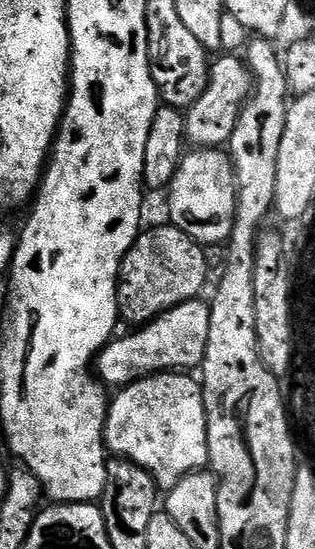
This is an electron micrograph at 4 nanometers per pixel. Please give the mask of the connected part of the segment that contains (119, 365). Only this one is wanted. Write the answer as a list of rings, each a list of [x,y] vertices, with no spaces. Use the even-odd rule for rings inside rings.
[[[206,299],[189,300],[169,309],[146,326],[132,331],[129,336],[112,339],[97,357],[98,379],[104,385],[112,384],[112,389],[118,390],[132,384],[134,380],[156,373],[198,369],[209,346],[210,317],[211,305]]]

